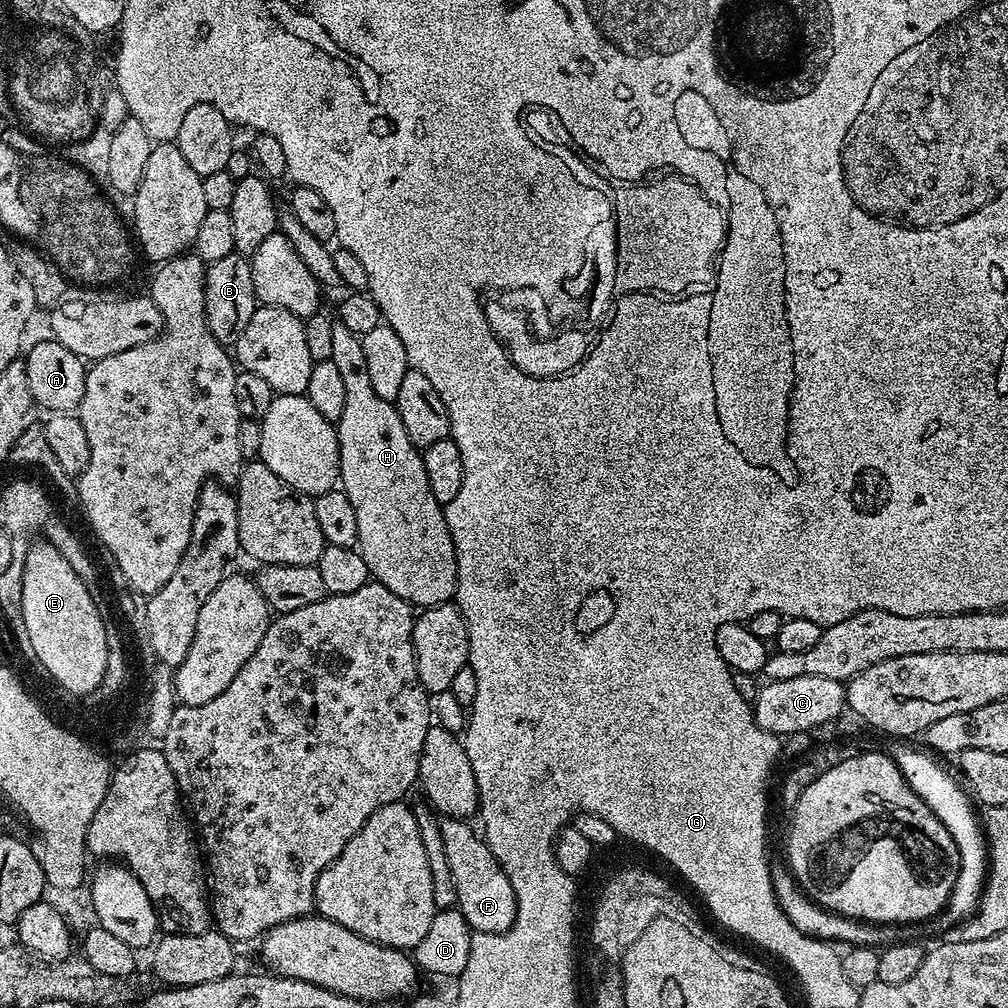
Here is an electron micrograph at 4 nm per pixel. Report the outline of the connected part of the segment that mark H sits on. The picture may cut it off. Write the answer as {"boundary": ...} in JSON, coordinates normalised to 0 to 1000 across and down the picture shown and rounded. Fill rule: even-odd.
{"boundary":[[[336,319],[330,320],[329,325],[328,356],[343,386],[339,415],[332,418],[337,443],[336,479],[351,501],[351,510],[355,514],[355,547],[363,558],[368,574],[383,581],[383,585],[391,585],[391,589],[403,598],[417,605],[445,598],[452,590],[452,547],[442,522],[440,505],[427,486],[418,445],[407,438],[407,431],[403,431],[403,423],[399,423],[399,415],[395,415],[392,400],[375,395],[371,383],[367,383],[363,351],[359,351],[357,334]]]}

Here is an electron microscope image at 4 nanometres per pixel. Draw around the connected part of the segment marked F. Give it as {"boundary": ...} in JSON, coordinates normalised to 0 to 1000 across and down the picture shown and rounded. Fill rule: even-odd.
{"boundary":[[[440,812],[437,814],[442,855],[446,855],[446,867],[450,867],[452,901],[461,909],[468,925],[501,925],[512,913],[510,879],[506,879],[506,871],[502,871],[484,836],[466,818],[464,813]]]}

